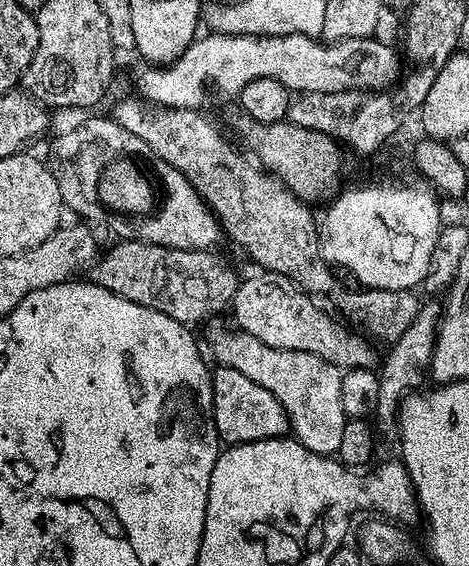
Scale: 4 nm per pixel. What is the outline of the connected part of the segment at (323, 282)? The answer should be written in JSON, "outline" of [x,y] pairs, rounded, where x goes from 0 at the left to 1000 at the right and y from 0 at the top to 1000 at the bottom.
{"outline":[[[271,173],[264,180],[249,182],[241,196],[245,216],[258,219],[258,226],[284,233],[284,240],[301,240],[301,247],[318,254],[330,279],[352,283],[362,293],[377,297],[377,304],[386,304],[394,318],[403,318],[407,330],[433,348],[433,359],[458,378],[469,408],[482,419],[486,413],[552,468],[546,472],[569,481],[603,484],[655,519],[680,523],[680,518],[701,518],[710,477],[699,465],[680,459],[689,454],[680,436],[680,392],[663,380],[665,366],[640,357],[595,314],[569,306],[542,277],[520,270],[499,249],[493,253],[488,246],[475,244],[473,233],[433,203],[433,198],[377,194],[369,187],[322,189],[307,178],[294,178]]]}

